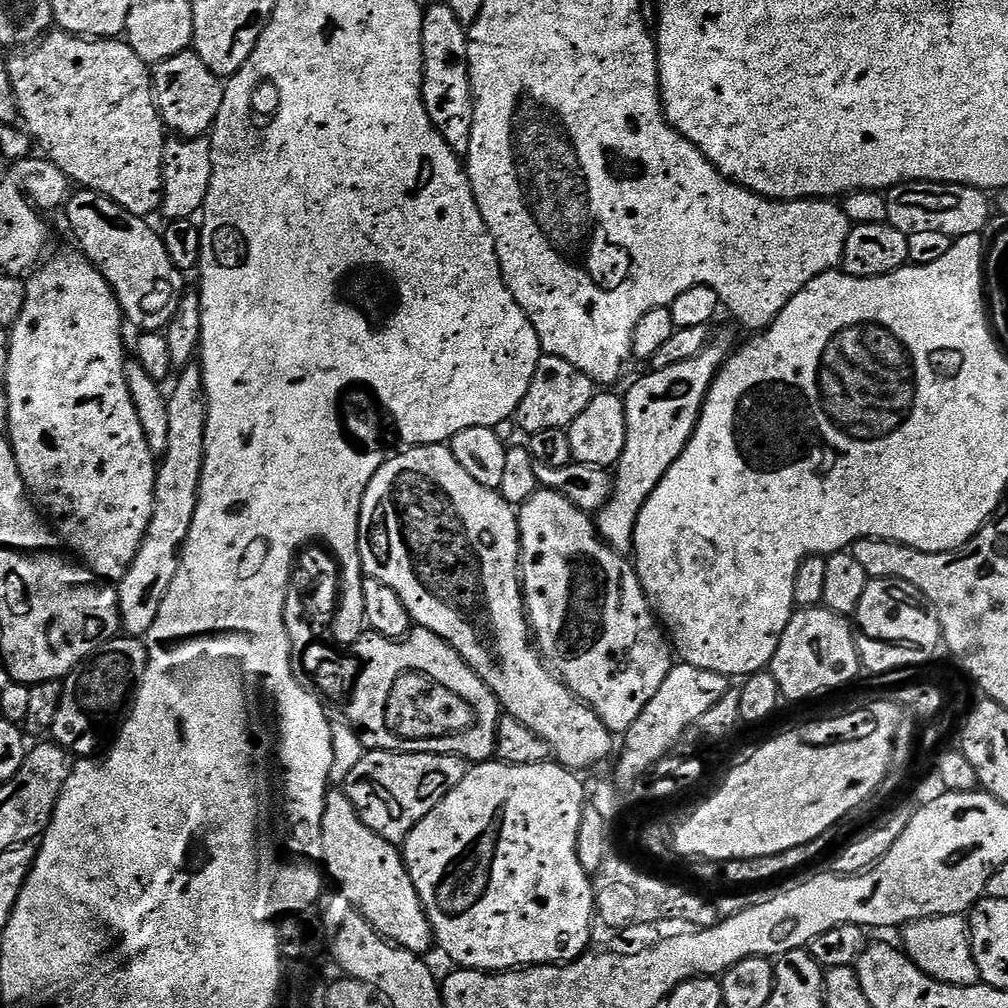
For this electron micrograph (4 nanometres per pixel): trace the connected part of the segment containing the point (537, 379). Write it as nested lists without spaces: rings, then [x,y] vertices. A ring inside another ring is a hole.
[[[541,355],[536,373],[530,384],[530,390],[526,392],[526,398],[520,403],[518,421],[528,434],[541,432],[542,430],[554,430],[563,428],[567,430],[570,425],[582,414],[592,399],[598,394],[597,385],[582,370],[570,366],[557,356]]]

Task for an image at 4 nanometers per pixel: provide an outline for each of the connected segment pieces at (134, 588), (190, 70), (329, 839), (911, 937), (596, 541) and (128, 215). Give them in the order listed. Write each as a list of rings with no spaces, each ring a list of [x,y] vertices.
[[[193,362],[179,369],[180,377],[176,380],[172,392],[168,396],[170,410],[170,442],[166,442],[166,450],[156,469],[154,482],[154,510],[150,518],[150,526],[144,535],[142,546],[126,574],[118,582],[120,597],[120,622],[123,631],[132,638],[147,637],[150,626],[154,626],[154,618],[158,618],[158,610],[162,606],[162,598],[166,598],[166,590],[170,590],[170,582],[174,582],[174,574],[178,574],[180,553],[185,538],[190,534],[190,522],[194,522],[194,510],[198,506],[200,479],[204,465],[204,447],[206,446],[206,418],[208,417],[208,401],[204,398],[204,374],[199,363]]]
[[[195,50],[179,52],[155,65],[150,76],[154,89],[156,108],[165,129],[172,128],[177,137],[200,138],[211,133],[212,125],[218,118],[218,110],[222,110],[224,84],[221,77],[216,76],[206,62]]]
[[[343,790],[329,791],[324,803],[322,814],[322,864],[327,875],[337,884],[339,895],[348,899],[353,906],[362,914],[366,922],[378,935],[389,940],[398,948],[405,948],[417,954],[424,954],[424,951],[434,944],[432,927],[428,921],[426,910],[418,898],[418,890],[414,890],[414,882],[408,873],[408,867],[404,864],[404,857],[401,849],[393,841],[382,838],[362,822],[362,818],[354,810],[348,795]]]
[[[963,915],[935,916],[929,920],[915,920],[903,929],[903,951],[927,976],[932,976],[943,984],[970,986],[981,983],[980,971],[974,962],[972,938],[967,919]]]
[[[540,488],[525,502],[519,505],[518,519],[520,521],[520,579],[524,590],[524,611],[528,613],[528,627],[534,637],[534,643],[543,659],[554,669],[555,675],[568,685],[576,697],[589,708],[593,708],[602,718],[602,722],[614,734],[627,732],[634,722],[638,722],[638,716],[642,710],[646,710],[646,704],[662,690],[662,682],[666,682],[666,674],[670,674],[674,663],[674,648],[658,619],[652,601],[644,592],[644,587],[640,585],[640,579],[636,573],[636,565],[631,559],[628,560],[623,551],[612,547],[608,541],[603,540],[598,534],[596,521],[589,513],[578,510],[570,498],[566,498],[560,492],[555,492],[553,488]]]
[[[76,191],[69,195],[66,205],[68,224],[84,243],[82,246],[88,258],[108,279],[125,321],[145,332],[167,329],[185,294],[186,285],[185,273],[170,258],[163,235],[155,232],[143,220],[143,215],[126,210],[101,192]]]

